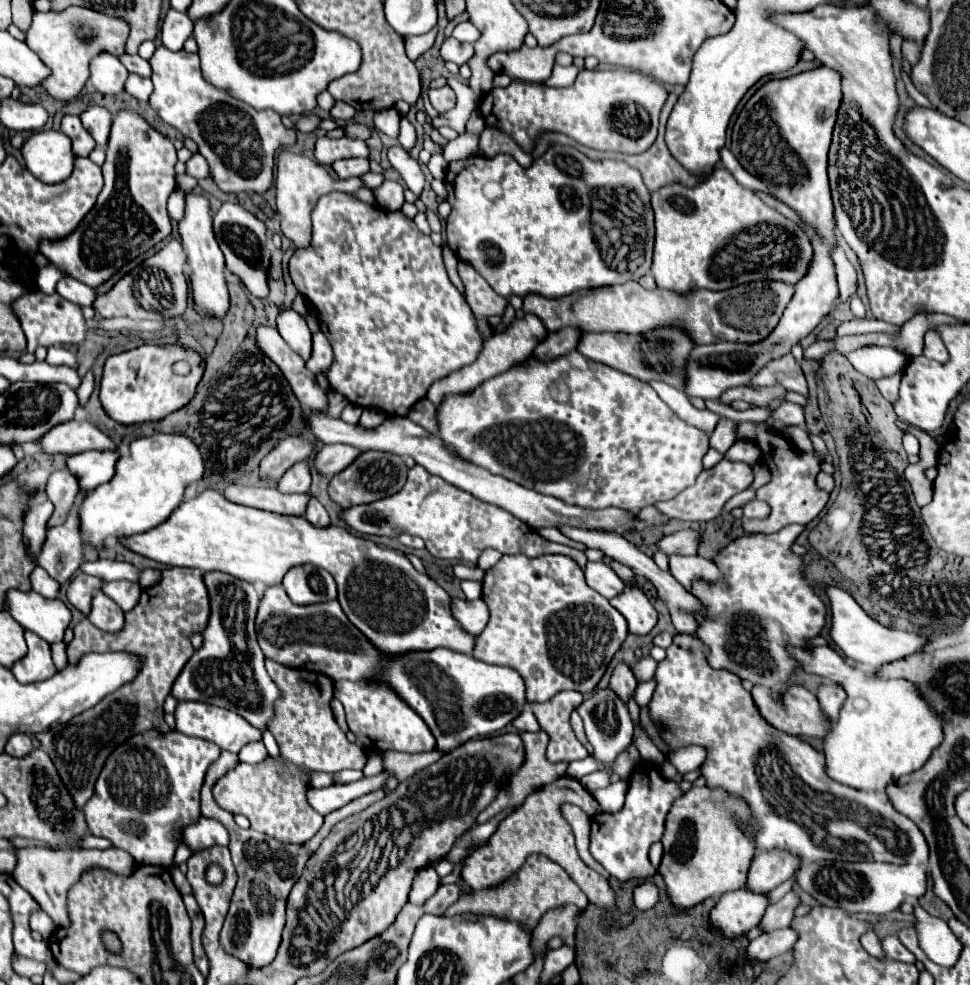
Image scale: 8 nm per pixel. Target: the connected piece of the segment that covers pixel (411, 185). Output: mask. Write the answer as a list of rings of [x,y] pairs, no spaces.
[[[394,145],[388,149],[388,161],[402,175],[408,189],[414,195],[421,195],[422,187],[424,187],[424,173],[422,173],[420,165],[400,145]]]

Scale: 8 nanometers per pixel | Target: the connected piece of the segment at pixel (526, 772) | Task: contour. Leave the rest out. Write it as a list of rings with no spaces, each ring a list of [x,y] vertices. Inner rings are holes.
[[[538,731],[538,733],[522,733],[520,735],[524,745],[526,745],[526,763],[520,767],[520,771],[516,775],[510,777],[508,785],[504,785],[498,793],[498,797],[480,813],[480,823],[486,823],[488,819],[492,819],[492,815],[496,815],[496,811],[504,811],[504,807],[512,807],[512,803],[524,803],[524,799],[532,793],[532,791],[538,791],[540,787],[548,785],[550,781],[556,781],[560,777],[566,775],[566,767],[568,763],[550,763],[546,757],[544,757],[544,751],[546,751],[546,745],[550,741],[550,735],[546,731]]]

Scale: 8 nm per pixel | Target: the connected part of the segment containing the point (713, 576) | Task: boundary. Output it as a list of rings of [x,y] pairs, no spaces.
[[[670,555],[670,573],[686,589],[692,589],[694,581],[716,583],[722,575],[714,561],[698,555]]]

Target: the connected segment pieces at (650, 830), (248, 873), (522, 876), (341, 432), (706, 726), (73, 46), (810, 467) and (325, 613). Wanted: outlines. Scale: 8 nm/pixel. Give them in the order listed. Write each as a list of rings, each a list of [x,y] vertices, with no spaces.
[[[642,763],[634,769],[630,787],[626,793],[626,803],[618,813],[600,813],[592,817],[592,841],[590,851],[594,859],[614,877],[626,879],[648,879],[656,873],[648,859],[648,849],[654,841],[660,841],[664,833],[666,813],[682,791],[674,781],[666,781],[658,775],[652,763]]]
[[[222,751],[220,759],[216,763],[212,763],[212,767],[206,773],[204,785],[202,785],[202,797],[200,797],[200,805],[202,805],[202,815],[218,819],[224,827],[228,827],[230,831],[230,853],[232,853],[232,861],[238,873],[238,883],[232,895],[232,903],[224,921],[224,927],[220,931],[220,945],[224,947],[224,951],[228,951],[228,955],[238,957],[242,963],[248,963],[248,967],[252,969],[260,969],[260,965],[264,967],[264,963],[270,963],[270,955],[276,955],[276,947],[280,945],[280,935],[284,929],[284,907],[286,907],[286,897],[292,889],[292,885],[296,883],[298,875],[304,869],[304,863],[310,859],[310,855],[320,847],[322,839],[330,833],[330,829],[344,819],[342,811],[332,811],[330,815],[324,817],[324,825],[322,829],[304,845],[286,845],[280,843],[264,833],[258,833],[254,829],[240,829],[234,823],[234,817],[220,809],[212,797],[212,787],[214,783],[224,777],[228,773],[228,769],[232,769],[238,763],[238,755]]]
[[[532,855],[532,857],[528,857],[526,865],[516,873],[514,879],[510,879],[508,883],[504,883],[498,889],[472,891],[470,895],[464,895],[460,901],[456,901],[452,907],[446,909],[444,917],[454,917],[454,915],[462,915],[462,913],[490,915],[496,919],[520,923],[520,927],[524,927],[526,931],[532,931],[532,929],[536,929],[536,925],[540,923],[540,919],[546,911],[564,907],[568,903],[576,905],[578,909],[584,909],[588,905],[588,899],[586,899],[584,891],[568,877],[568,873],[564,873],[562,867],[558,867],[556,863],[552,863],[550,859],[546,859],[542,855]]]
[[[306,411],[304,421],[310,427],[310,431],[314,433],[314,437],[320,439],[322,443],[346,443],[346,445],[352,445],[352,447],[362,449],[362,451],[376,449],[376,451],[388,451],[388,453],[394,453],[394,455],[408,455],[408,457],[416,459],[418,465],[426,467],[430,473],[440,475],[448,483],[472,493],[474,497],[478,497],[484,503],[492,503],[496,507],[506,509],[508,513],[516,515],[520,521],[524,521],[532,529],[560,527],[560,525],[572,525],[572,527],[584,527],[584,529],[596,529],[596,531],[600,531],[600,529],[602,531],[618,531],[622,527],[628,527],[630,531],[636,529],[636,523],[632,523],[634,513],[630,513],[630,511],[624,511],[624,509],[618,509],[618,507],[606,507],[606,509],[590,511],[590,509],[584,509],[584,507],[578,507],[578,505],[568,505],[568,503],[564,503],[556,497],[540,495],[540,493],[536,493],[528,487],[522,487],[516,481],[504,479],[502,475],[492,475],[484,467],[476,467],[474,463],[466,463],[460,455],[456,455],[454,451],[448,451],[438,435],[426,433],[420,425],[412,423],[406,417],[390,417],[376,429],[362,429],[360,425],[348,425],[342,419],[332,419],[330,415],[326,415],[322,411]]]
[[[676,633],[674,635],[674,643],[666,649],[666,659],[658,663],[658,669],[656,669],[656,675],[654,675],[656,691],[654,691],[652,701],[648,705],[650,719],[658,727],[662,741],[668,745],[668,751],[678,751],[678,749],[688,747],[688,745],[700,745],[700,747],[706,749],[706,759],[700,765],[700,777],[706,779],[706,785],[710,789],[724,789],[728,795],[744,799],[744,803],[748,803],[748,807],[752,811],[752,817],[748,821],[742,821],[742,819],[736,817],[736,821],[738,821],[740,829],[754,841],[758,851],[772,851],[772,849],[788,851],[788,853],[796,855],[802,863],[822,861],[822,859],[832,859],[832,861],[840,859],[840,861],[886,861],[886,863],[896,863],[896,865],[902,865],[902,863],[920,865],[920,863],[928,861],[928,845],[926,845],[926,839],[924,839],[922,831],[916,827],[916,823],[912,823],[906,815],[900,815],[890,805],[890,801],[888,801],[884,791],[878,791],[878,793],[856,791],[852,787],[846,787],[846,785],[840,785],[840,783],[832,781],[824,773],[824,755],[818,749],[814,749],[804,739],[796,739],[796,735],[784,735],[782,731],[776,731],[776,727],[768,727],[768,723],[764,723],[764,717],[760,715],[750,691],[746,691],[742,687],[742,681],[736,679],[736,675],[732,675],[732,671],[716,671],[714,667],[708,667],[708,659],[706,657],[708,657],[708,647],[704,647],[704,643],[700,643],[700,639],[696,639],[696,635],[684,635],[684,633]]]
[[[68,7],[64,11],[34,13],[32,25],[26,33],[26,45],[50,69],[50,77],[42,83],[48,95],[56,99],[72,99],[82,91],[86,79],[90,77],[90,61],[102,51],[112,51],[116,57],[124,55],[128,35],[130,27],[124,19],[114,19],[88,7]]]
[[[744,421],[736,427],[736,441],[752,441],[762,451],[762,463],[770,469],[768,485],[756,491],[756,499],[766,501],[772,507],[768,519],[758,523],[758,529],[746,529],[748,533],[776,533],[786,525],[810,523],[828,503],[828,493],[816,487],[816,475],[820,473],[820,461],[814,451],[800,451],[796,449],[782,433],[768,427],[766,421],[754,423]]]
[[[282,585],[264,591],[256,615],[256,635],[264,655],[286,667],[306,667],[334,682],[348,679],[388,685],[434,731],[438,741],[436,747],[444,753],[468,739],[488,737],[494,731],[500,731],[524,709],[524,681],[514,669],[488,665],[472,655],[444,647],[386,655],[348,621],[338,601],[308,607],[294,605]]]

